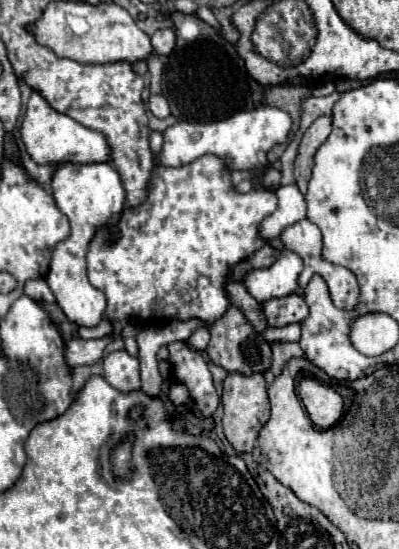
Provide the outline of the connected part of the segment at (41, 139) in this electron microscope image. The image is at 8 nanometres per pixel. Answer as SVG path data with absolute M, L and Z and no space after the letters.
M33 91L29 103L27 103L27 111L23 115L21 121L21 139L27 147L27 153L31 155L31 159L39 165L63 165L63 163L103 163L103 161L111 161L109 157L109 141L101 131L95 129L87 129L81 123L77 123L75 119L71 119L69 115L57 113L53 111L45 99Z

